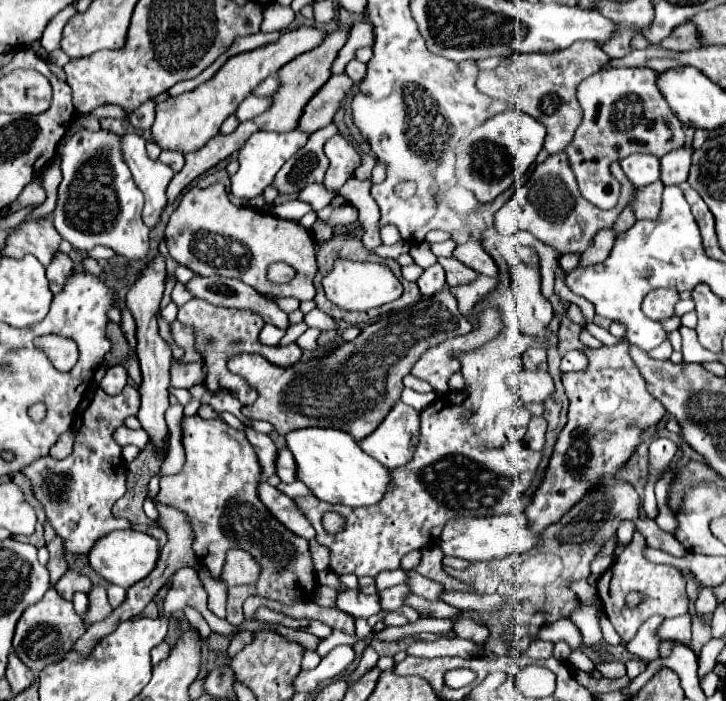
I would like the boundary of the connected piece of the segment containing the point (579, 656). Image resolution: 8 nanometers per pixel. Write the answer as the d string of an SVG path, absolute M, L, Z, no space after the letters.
M572 650L570 656L568 656L568 662L572 662L572 666L574 666L576 670L584 670L584 672L588 672L588 674L594 670L592 660L590 660L584 652L580 652L580 650Z

